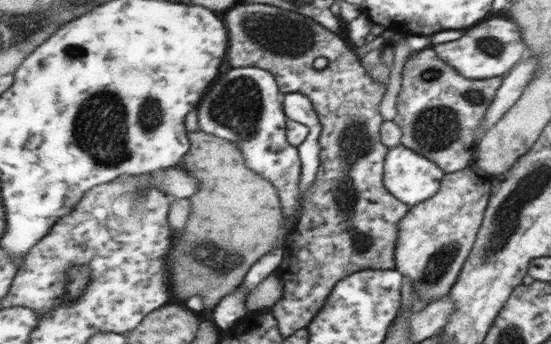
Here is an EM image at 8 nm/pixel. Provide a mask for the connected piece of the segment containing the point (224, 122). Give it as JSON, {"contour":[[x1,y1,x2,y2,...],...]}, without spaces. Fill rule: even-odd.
{"contour":[[258,66,234,68,218,77,218,81,212,85,212,89,200,102,198,115,201,131,235,142,244,153,246,164,260,174,260,177,267,178,275,186,282,201,283,213,287,214,287,224,284,224,283,227,288,228,289,233,297,221,295,213,299,208,302,158,299,156,299,149,287,140,286,123,288,119,283,109,281,96,282,91,279,89,278,81,270,71]]}

